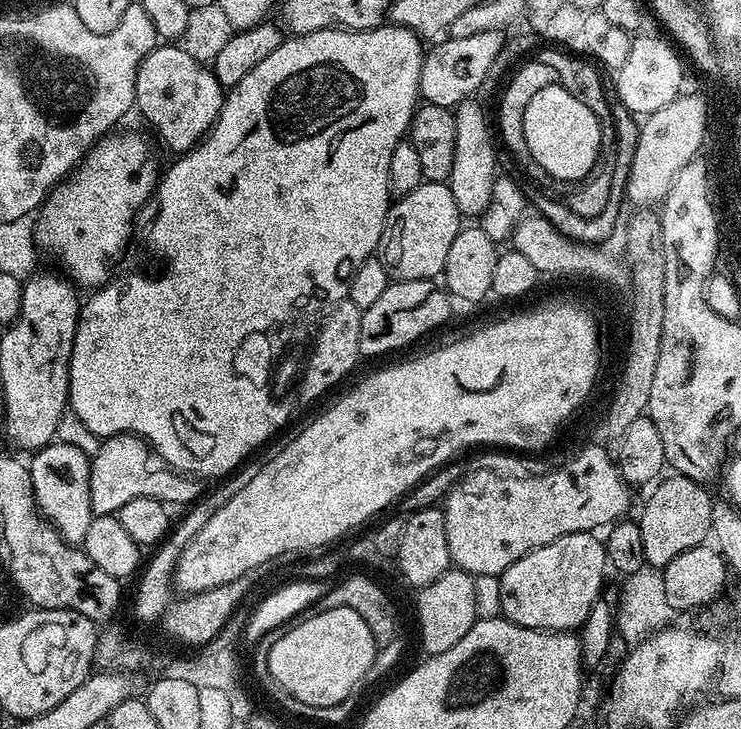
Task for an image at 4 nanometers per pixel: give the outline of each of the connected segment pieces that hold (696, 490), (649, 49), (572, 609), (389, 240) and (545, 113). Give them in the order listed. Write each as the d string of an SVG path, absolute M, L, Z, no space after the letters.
M665 475L651 489L653 492L649 494L644 509L638 515L645 565L661 570L674 558L678 558L678 554L705 543L712 531L714 497L704 489L707 487L701 481L692 480L688 476L671 475Z
M663 35L662 37L639 36L633 39L626 62L622 62L622 66L615 69L614 83L618 98L622 103L637 117L643 118L654 110L662 110L666 102L674 102L674 98L681 95L685 87L683 86L685 61L681 53Z
M575 532L562 538L554 538L546 546L530 550L518 562L514 562L499 575L501 598L500 611L503 619L523 628L539 628L542 632L571 632L584 627L586 618L596 601L601 599L606 569L606 544L599 535L591 532Z
M444 182L419 184L410 194L399 197L389 207L382 230L378 259L389 277L398 280L432 280L444 271L446 253L460 233L462 217L451 188Z
M560 83L535 89L529 95L524 111L524 137L532 162L546 170L553 181L579 182L596 165L599 154L599 119Z

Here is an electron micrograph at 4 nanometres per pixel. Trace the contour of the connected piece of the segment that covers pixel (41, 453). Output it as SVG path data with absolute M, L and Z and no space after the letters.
M59 442L39 449L28 464L36 507L41 516L60 531L63 540L73 546L83 545L86 530L94 519L90 506L90 466L92 461L78 446L66 446Z

